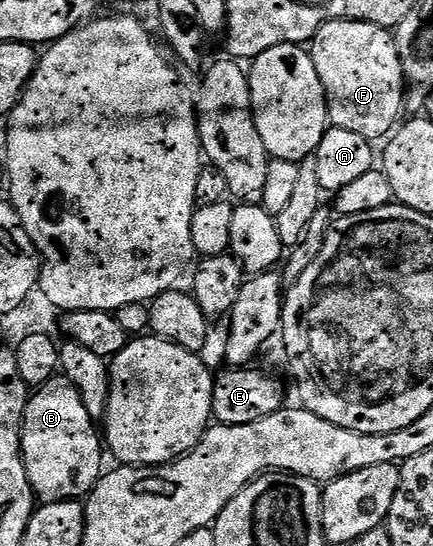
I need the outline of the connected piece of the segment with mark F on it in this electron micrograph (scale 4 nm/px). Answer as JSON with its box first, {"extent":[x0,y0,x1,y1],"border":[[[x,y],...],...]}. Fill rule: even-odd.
{"extent":[308,19,406,141],"border":[[[327,19],[310,40],[308,50],[312,65],[316,65],[316,73],[320,73],[320,85],[324,85],[326,110],[330,112],[333,126],[360,133],[360,137],[371,141],[377,141],[381,135],[389,136],[399,126],[401,115],[404,115],[406,78],[396,41],[387,28],[351,19]]]}

